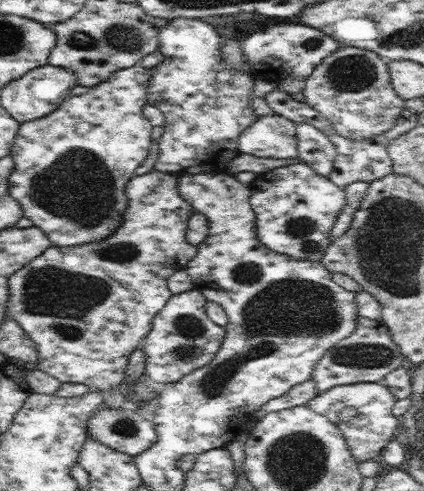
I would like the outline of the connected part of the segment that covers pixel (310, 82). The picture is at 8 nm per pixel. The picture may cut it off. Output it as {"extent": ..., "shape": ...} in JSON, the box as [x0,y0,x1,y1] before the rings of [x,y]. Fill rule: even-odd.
{"extent":[303,45,405,141],"shape":[[[340,45],[337,51],[322,60],[314,72],[305,78],[303,90],[305,101],[332,123],[338,135],[354,141],[372,139],[390,130],[405,109],[405,100],[400,98],[393,89],[387,63],[388,60],[378,53]]]}

